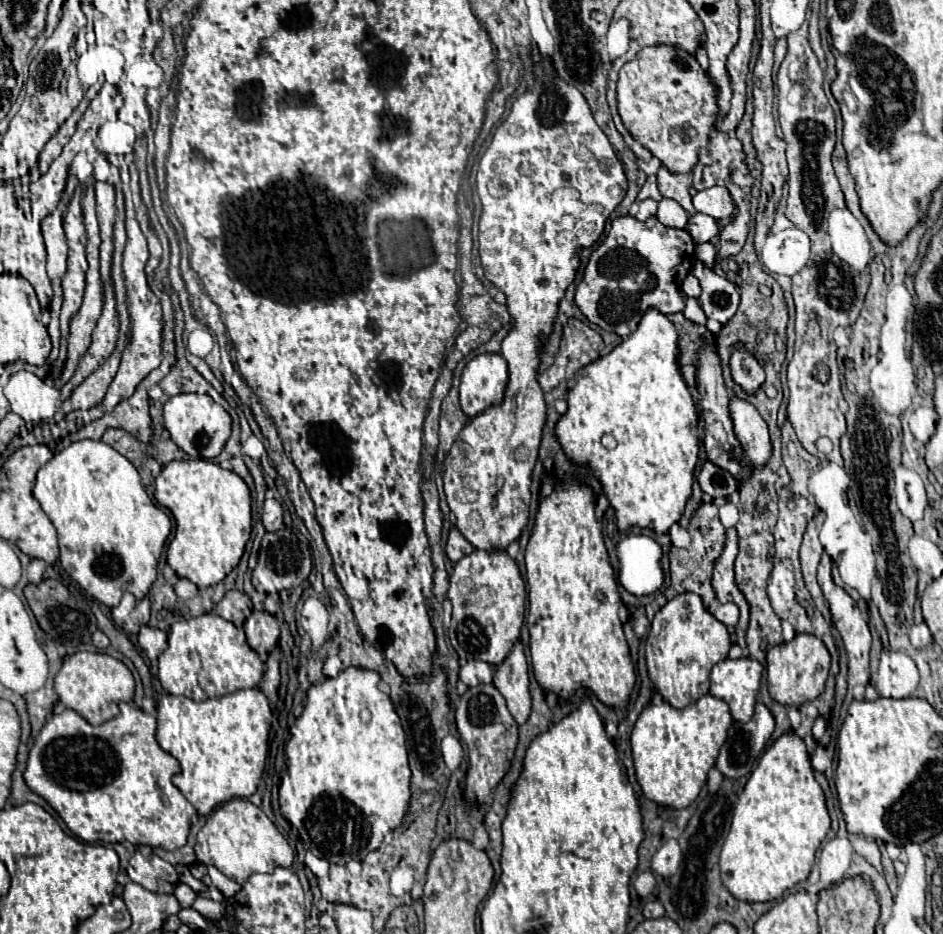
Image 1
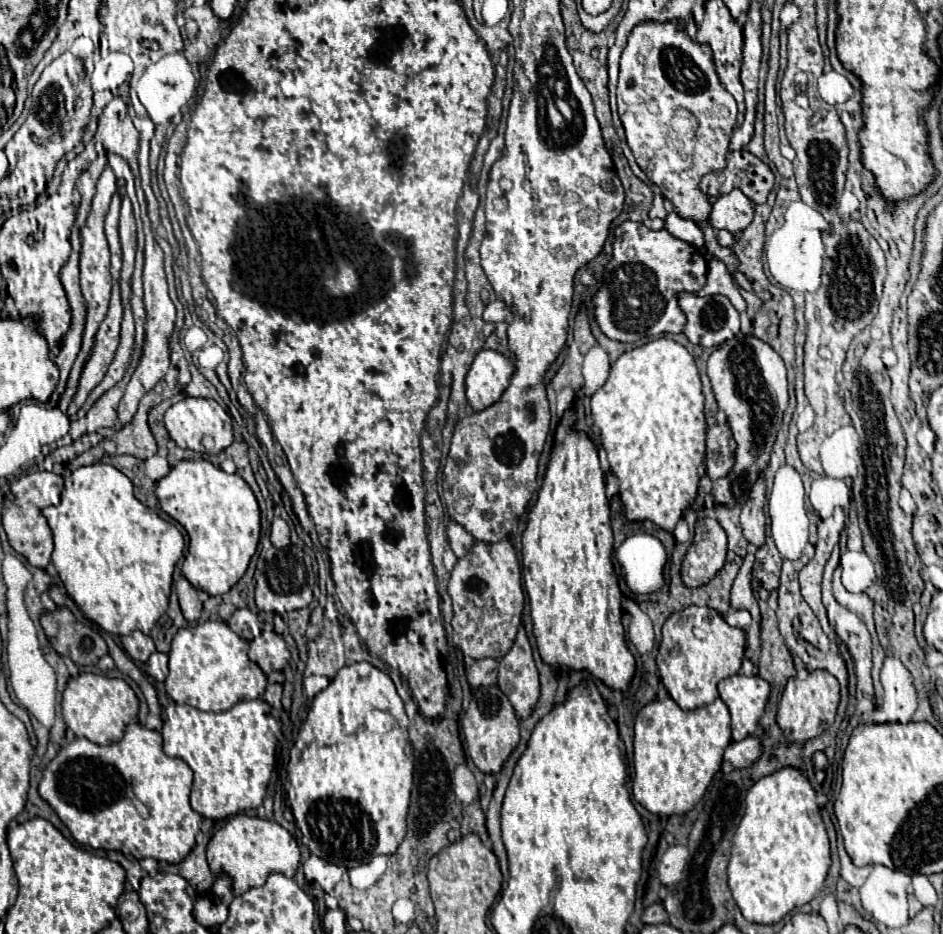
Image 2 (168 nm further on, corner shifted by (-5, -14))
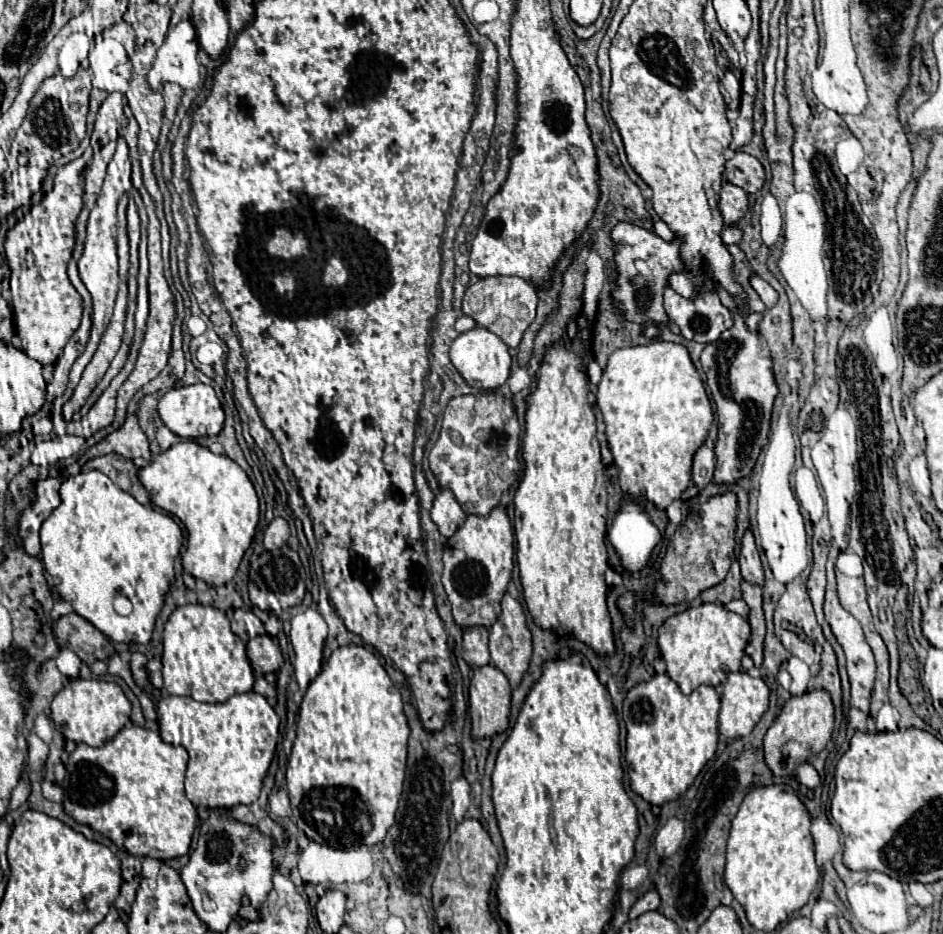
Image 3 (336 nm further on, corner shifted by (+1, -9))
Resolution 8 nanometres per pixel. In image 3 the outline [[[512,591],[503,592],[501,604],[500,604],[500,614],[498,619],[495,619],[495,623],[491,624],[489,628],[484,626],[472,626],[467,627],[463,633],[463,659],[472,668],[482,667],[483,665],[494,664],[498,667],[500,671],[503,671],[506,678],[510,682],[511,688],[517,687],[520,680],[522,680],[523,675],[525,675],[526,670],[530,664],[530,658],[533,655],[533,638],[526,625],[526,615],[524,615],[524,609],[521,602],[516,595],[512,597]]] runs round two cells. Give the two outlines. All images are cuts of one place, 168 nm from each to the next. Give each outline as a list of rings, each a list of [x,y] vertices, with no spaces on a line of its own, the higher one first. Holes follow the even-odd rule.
[[[512,591],[503,592],[500,614],[495,623],[489,627],[490,635],[488,646],[490,650],[491,662],[500,671],[503,671],[510,682],[511,688],[517,687],[530,664],[533,655],[533,638],[526,625],[526,615],[521,602],[516,595],[512,597]]]
[[[484,626],[467,627],[463,635],[463,659],[466,663],[472,668],[490,664],[489,628]]]

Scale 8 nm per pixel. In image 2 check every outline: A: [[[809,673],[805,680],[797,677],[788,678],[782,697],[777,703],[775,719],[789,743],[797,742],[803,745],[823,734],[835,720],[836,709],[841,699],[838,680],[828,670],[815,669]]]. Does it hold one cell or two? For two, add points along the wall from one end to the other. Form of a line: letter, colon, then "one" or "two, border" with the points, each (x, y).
A: one

